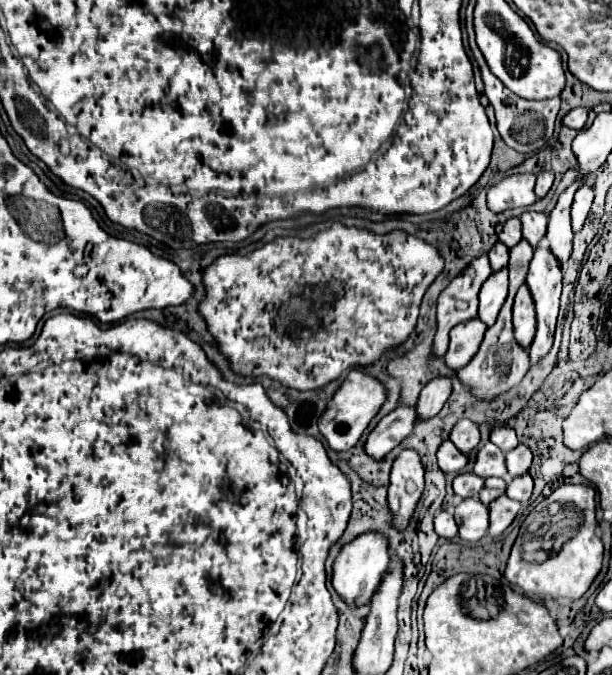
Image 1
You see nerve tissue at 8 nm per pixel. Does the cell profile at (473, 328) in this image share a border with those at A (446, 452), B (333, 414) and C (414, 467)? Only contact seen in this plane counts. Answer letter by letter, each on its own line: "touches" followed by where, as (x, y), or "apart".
A: apart
B: apart
C: apart

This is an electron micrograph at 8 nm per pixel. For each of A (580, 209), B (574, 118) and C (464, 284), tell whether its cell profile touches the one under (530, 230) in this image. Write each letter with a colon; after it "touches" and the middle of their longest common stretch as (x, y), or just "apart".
A: apart
B: apart
C: apart

